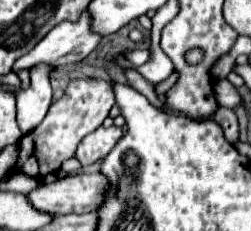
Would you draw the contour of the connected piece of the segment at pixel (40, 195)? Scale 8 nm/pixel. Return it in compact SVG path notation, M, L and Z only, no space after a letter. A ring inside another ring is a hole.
M78 173L54 183L42 183L28 195L28 199L32 199L32 205L40 211L48 211L54 215L82 215L98 211L100 203L104 203L106 193L108 179L104 179L104 175Z

